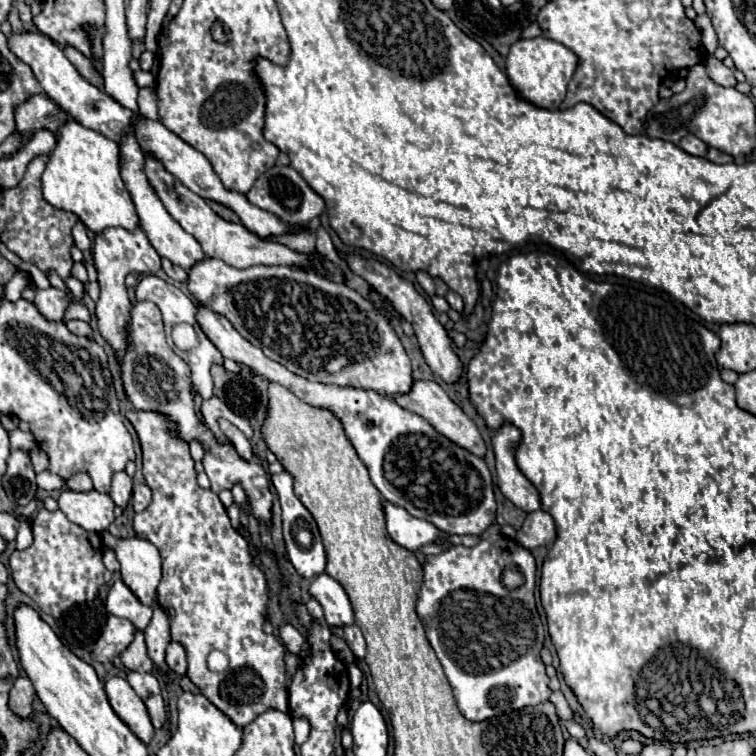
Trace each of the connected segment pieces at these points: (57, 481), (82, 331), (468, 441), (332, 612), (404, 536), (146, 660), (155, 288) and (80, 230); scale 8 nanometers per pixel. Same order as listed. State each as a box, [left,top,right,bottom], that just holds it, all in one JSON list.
[[37,470,65,492],[65,320,91,336],[395,380,485,458],[309,574,353,626],[385,502,443,552],[121,632,153,672],[135,276,197,350],[73,222,91,252]]

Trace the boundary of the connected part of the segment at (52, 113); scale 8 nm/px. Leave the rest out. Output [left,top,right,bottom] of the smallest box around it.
[13,94,71,142]

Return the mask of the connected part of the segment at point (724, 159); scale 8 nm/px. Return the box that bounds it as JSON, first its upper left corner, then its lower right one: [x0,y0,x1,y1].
[705,148,733,164]

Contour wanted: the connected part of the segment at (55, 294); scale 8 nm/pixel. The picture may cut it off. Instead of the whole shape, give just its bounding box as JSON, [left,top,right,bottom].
[35,288,71,320]

